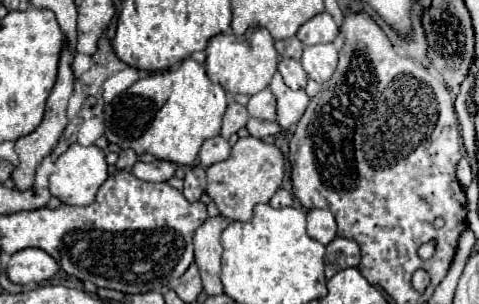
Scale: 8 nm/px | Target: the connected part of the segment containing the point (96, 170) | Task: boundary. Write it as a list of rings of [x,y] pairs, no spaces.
[[[71,144],[55,162],[55,172],[49,176],[49,192],[57,196],[63,204],[71,206],[87,206],[95,200],[97,190],[101,184],[107,180],[107,162],[105,162],[105,152],[99,146],[81,146],[81,144]]]

